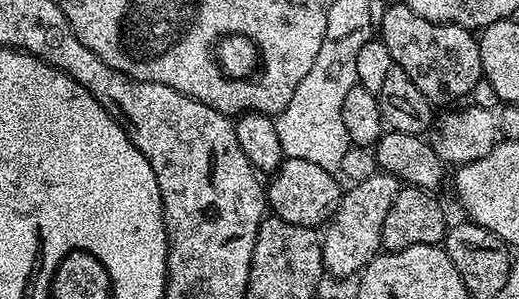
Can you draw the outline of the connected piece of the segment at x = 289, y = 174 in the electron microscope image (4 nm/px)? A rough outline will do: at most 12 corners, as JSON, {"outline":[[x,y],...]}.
{"outline":[[284,158],[265,187],[274,218],[318,228],[343,189],[328,168]]}

